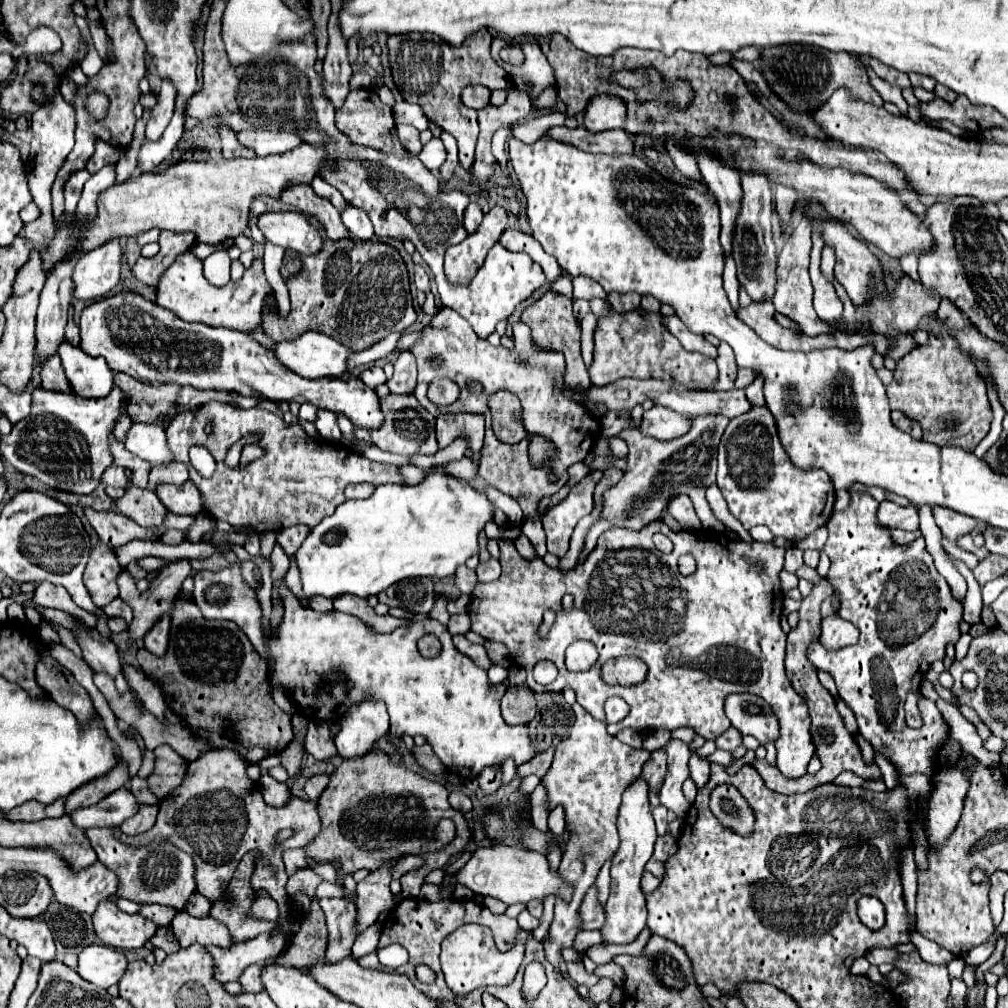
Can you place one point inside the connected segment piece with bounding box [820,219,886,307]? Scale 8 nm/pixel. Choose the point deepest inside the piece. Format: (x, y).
(860, 272)

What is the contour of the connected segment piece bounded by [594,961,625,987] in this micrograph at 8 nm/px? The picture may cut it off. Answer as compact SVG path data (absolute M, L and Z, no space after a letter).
M613 961L598 966L594 974L610 976L610 979L612 979L618 987L622 987L624 984L625 975L623 969Z

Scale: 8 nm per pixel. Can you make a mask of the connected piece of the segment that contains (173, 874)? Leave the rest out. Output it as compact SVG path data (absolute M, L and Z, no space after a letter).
M88 829L86 835L98 855L98 861L102 861L114 873L118 873L120 897L142 905L158 903L182 911L190 895L196 891L194 859L190 859L190 855L180 851L176 845L148 843L144 847L132 847L128 843L122 843L114 829Z

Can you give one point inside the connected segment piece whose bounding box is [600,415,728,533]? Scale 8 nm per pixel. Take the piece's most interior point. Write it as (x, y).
(657, 470)

